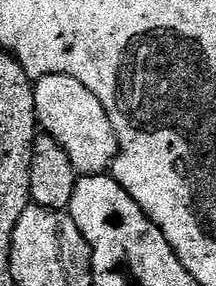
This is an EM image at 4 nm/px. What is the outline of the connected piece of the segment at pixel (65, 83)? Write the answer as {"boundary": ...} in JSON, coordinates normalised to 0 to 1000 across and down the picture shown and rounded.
{"boundary":[[[227,262],[199,290],[194,346],[222,364],[208,374],[199,364],[194,402],[222,413],[245,465],[315,507],[306,514],[375,573],[389,566],[412,584],[412,601],[495,601],[556,528],[556,472],[495,367],[352,262]]]}

